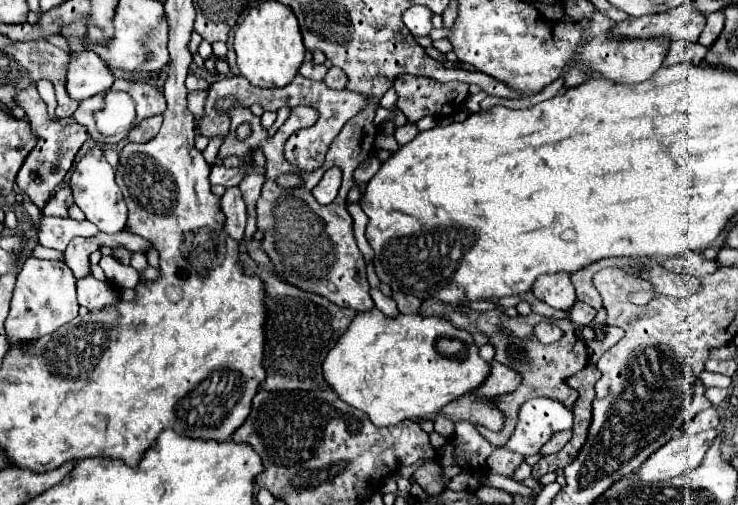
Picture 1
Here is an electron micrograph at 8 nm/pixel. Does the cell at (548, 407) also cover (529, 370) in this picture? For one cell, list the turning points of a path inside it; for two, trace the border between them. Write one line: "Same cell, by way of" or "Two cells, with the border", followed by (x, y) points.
Two cells, with the border (499, 447), (503, 446), (503, 443), (506, 443), (507, 439), (511, 436), (521, 405), (526, 400), (530, 400), (530, 398), (555, 398), (573, 411)

